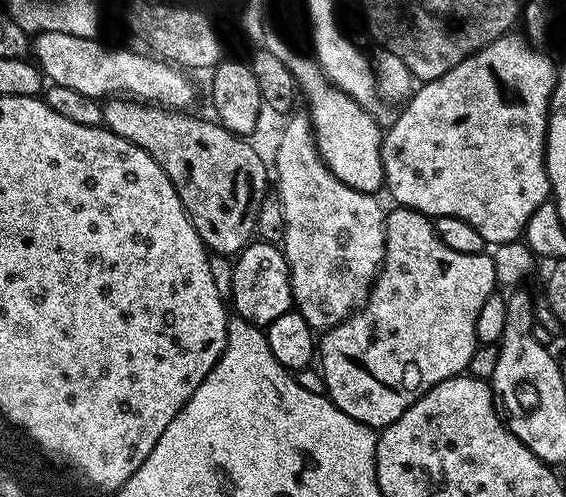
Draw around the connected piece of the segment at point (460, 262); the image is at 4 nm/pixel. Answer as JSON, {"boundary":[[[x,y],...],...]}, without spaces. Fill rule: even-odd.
{"boundary":[[[398,206],[394,208],[394,211],[391,209],[386,215],[384,260],[381,270],[378,271],[378,277],[374,280],[370,295],[350,317],[345,318],[340,324],[336,324],[321,335],[320,345],[316,350],[320,362],[322,358],[320,369],[330,401],[336,408],[348,412],[348,416],[352,416],[352,420],[360,420],[366,426],[375,428],[391,426],[413,402],[420,400],[420,396],[424,396],[432,387],[444,380],[459,377],[469,367],[472,352],[480,345],[476,336],[476,316],[480,316],[480,308],[484,308],[484,300],[488,300],[488,296],[495,293],[498,285],[493,260],[489,253],[464,256],[460,252],[452,252],[452,248],[448,248],[448,244],[444,244],[444,240],[440,240],[440,236],[436,236],[433,221],[427,215],[421,214],[418,210],[409,210],[406,206]]]}

